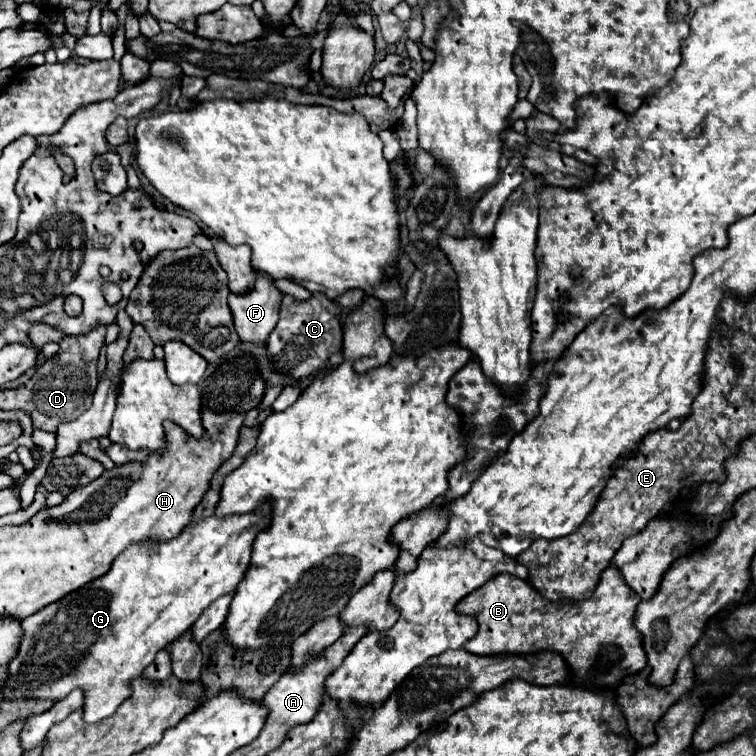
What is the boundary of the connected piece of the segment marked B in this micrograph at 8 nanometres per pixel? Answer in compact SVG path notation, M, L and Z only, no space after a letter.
M608 567L594 591L594 595L586 601L548 601L540 591L536 591L528 581L514 577L510 573L500 573L486 581L482 587L466 595L456 611L462 615L470 615L478 621L478 633L472 637L464 649L472 651L474 655L500 655L500 653L538 653L538 651L556 651L562 653L566 663L572 669L572 681L570 685L582 685L586 689L594 687L612 687L618 685L626 675L638 673L648 665L646 651L642 647L642 633L634 627L634 615L636 607L640 603L640 597L628 589L628 583L624 583L618 567Z

